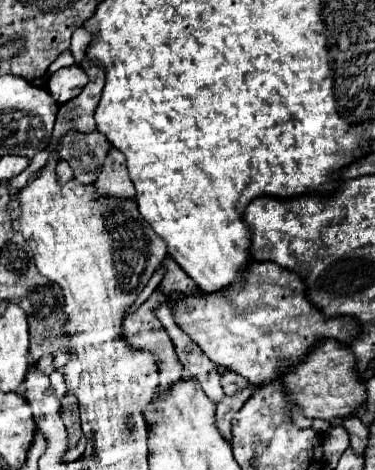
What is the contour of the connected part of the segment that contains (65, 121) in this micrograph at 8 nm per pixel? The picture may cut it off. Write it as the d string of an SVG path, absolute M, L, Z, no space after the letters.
M84 59L82 61L82 69L88 75L88 83L80 91L78 97L74 97L74 99L70 99L70 101L66 101L66 103L60 105L50 145L58 145L58 141L68 131L90 133L90 131L96 129L96 125L94 125L94 109L96 109L100 93L102 93L104 75L102 75L102 67L98 67L94 63L92 65L86 65L86 63L88 61Z

